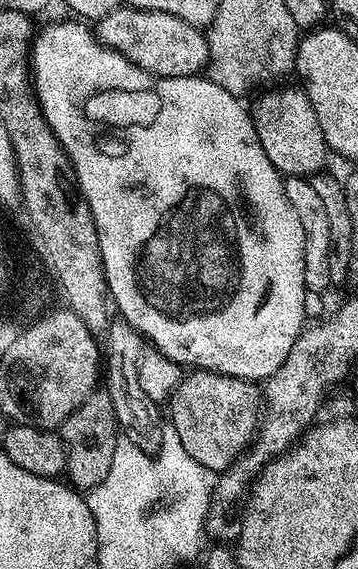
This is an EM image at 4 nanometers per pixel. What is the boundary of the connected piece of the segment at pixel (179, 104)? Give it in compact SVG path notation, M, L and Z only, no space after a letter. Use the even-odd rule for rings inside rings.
M59 21L56 25L47 25L41 37L34 40L33 84L45 119L67 152L76 186L93 215L107 292L114 308L115 305L119 308L118 314L127 320L141 338L151 342L179 365L194 367L196 370L207 369L211 373L224 373L246 381L262 382L273 376L281 363L285 363L285 355L289 355L293 343L303 332L303 304L305 295L309 292L303 270L305 231L301 231L301 219L297 219L297 211L293 211L289 199L285 199L284 174L269 161L269 156L257 137L252 114L247 105L242 105L243 101L238 96L230 94L203 75L154 77L120 53L101 45L92 30L90 33L85 26L78 25L83 23L75 21Z

